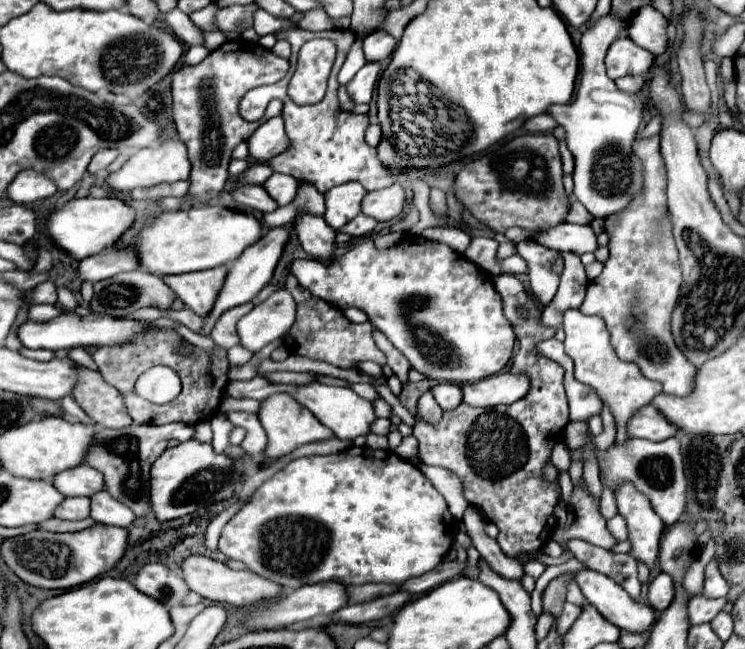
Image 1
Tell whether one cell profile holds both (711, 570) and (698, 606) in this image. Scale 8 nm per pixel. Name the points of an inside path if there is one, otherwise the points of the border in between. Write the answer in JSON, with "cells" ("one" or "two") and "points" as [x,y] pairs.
{"cells":"two","points":[[702,595],[705,598],[712,599],[729,597]]}

